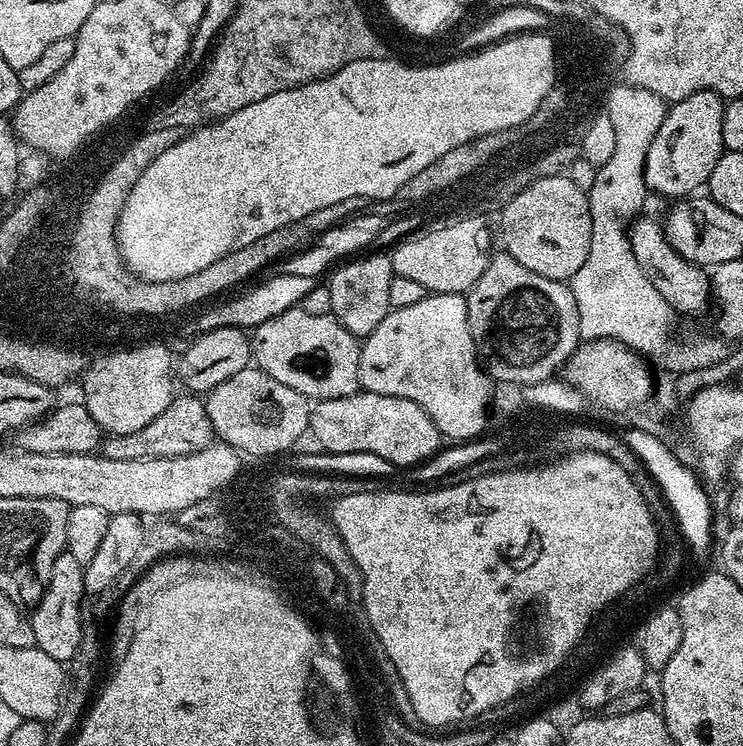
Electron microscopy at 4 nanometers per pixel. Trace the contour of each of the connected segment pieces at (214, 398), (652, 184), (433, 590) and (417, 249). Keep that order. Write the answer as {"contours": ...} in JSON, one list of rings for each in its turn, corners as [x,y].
{"contours":[[[[255,366],[238,370],[234,378],[226,378],[226,382],[214,386],[204,400],[213,433],[248,458],[276,456],[294,447],[309,431],[312,407],[307,396],[290,390],[290,386],[278,382],[278,378],[270,378],[270,374]]],[[[695,92],[686,98],[675,101],[665,111],[662,126],[658,126],[658,134],[654,134],[654,142],[650,142],[650,150],[646,154],[644,167],[644,184],[649,193],[671,198],[688,198],[699,193],[705,187],[718,162],[726,149],[722,142],[722,116],[725,101],[716,92]]],[[[570,452],[553,459],[551,462],[541,463],[539,466],[521,466],[504,472],[486,474],[484,477],[471,478],[470,481],[458,483],[457,485],[444,484],[443,486],[432,486],[427,490],[429,490],[429,492],[387,492],[387,490],[381,490],[379,492],[355,492],[349,496],[340,496],[339,499],[333,503],[337,504],[332,508],[330,523],[332,527],[335,528],[336,533],[342,538],[342,542],[346,546],[350,558],[354,558],[358,570],[362,570],[365,614],[368,616],[369,624],[373,628],[374,634],[378,636],[378,640],[382,646],[385,647],[389,665],[394,669],[394,672],[400,675],[400,680],[404,683],[404,685],[402,685],[402,691],[408,696],[408,703],[412,706],[417,721],[419,721],[421,725],[429,724],[429,726],[424,726],[432,730],[444,730],[447,729],[444,728],[447,724],[456,724],[459,720],[468,720],[471,716],[480,716],[483,712],[488,712],[491,708],[496,708],[499,704],[506,703],[511,696],[516,696],[519,692],[524,692],[527,688],[532,688],[535,684],[542,683],[551,672],[558,671],[559,668],[563,666],[564,659],[566,659],[567,656],[569,659],[569,657],[575,653],[577,645],[581,643],[585,633],[589,631],[594,617],[597,614],[603,613],[604,611],[602,610],[607,604],[616,604],[624,593],[634,587],[635,584],[641,583],[641,581],[647,577],[644,575],[650,570],[652,572],[653,569],[657,567],[658,557],[661,555],[659,532],[656,529],[654,518],[651,517],[646,502],[643,501],[642,495],[640,495],[637,487],[635,487],[634,483],[630,480],[629,475],[622,470],[622,467],[618,466],[617,462],[611,461],[610,458],[604,456],[604,454]]],[[[465,215],[464,221],[456,228],[445,229],[445,232],[429,233],[428,236],[414,238],[412,240],[397,239],[390,249],[392,257],[392,271],[402,278],[410,278],[418,282],[424,288],[425,293],[435,294],[437,292],[459,292],[466,294],[482,278],[482,270],[486,270],[490,257],[493,255],[492,236],[488,228],[476,216]]]]}

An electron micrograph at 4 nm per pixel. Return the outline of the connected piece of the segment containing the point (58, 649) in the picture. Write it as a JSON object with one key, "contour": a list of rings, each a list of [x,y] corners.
{"contour":[[[65,550],[54,562],[54,570],[50,574],[48,589],[43,598],[30,612],[35,647],[61,662],[71,661],[81,650],[80,603],[86,599],[84,566],[82,562],[78,562],[78,558],[74,558],[74,554]]]}

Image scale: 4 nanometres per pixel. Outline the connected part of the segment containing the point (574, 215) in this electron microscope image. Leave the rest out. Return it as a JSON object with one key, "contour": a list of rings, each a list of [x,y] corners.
{"contour":[[[567,175],[542,177],[526,186],[503,205],[500,232],[504,235],[503,251],[522,262],[526,270],[542,274],[542,278],[571,281],[586,254],[590,254],[590,206],[588,193],[578,190]]]}

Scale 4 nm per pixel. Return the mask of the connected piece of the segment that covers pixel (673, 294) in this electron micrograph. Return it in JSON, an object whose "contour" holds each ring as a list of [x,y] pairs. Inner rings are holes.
{"contour":[[[647,214],[635,217],[630,224],[628,241],[632,243],[634,258],[638,258],[638,266],[642,266],[642,274],[646,274],[646,278],[650,278],[654,290],[658,290],[658,294],[662,294],[662,298],[666,298],[666,302],[672,307],[673,313],[685,312],[686,315],[692,316],[695,312],[702,311],[707,304],[710,304],[713,295],[709,273],[700,265],[684,260],[678,254],[678,250],[674,250],[674,246],[670,246],[670,242],[664,236],[664,225],[659,219],[655,220],[654,217],[647,216]]]}

